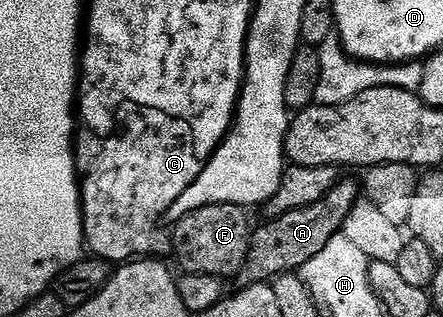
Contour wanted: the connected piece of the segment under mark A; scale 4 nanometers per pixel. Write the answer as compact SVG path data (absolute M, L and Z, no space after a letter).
M339 179L319 203L303 207L299 211L287 211L281 217L266 220L252 230L249 250L243 270L244 280L249 283L269 283L284 273L297 273L309 259L314 259L333 236L340 234L345 220L359 200L359 185Z

